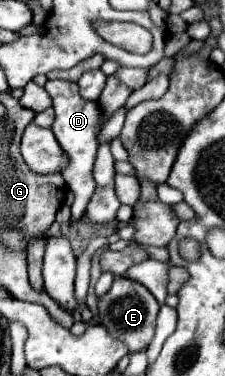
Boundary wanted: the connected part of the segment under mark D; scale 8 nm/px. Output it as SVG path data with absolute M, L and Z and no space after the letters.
M47 80L45 84L45 90L47 94L51 96L53 100L53 110L55 110L55 122L53 122L53 134L59 142L59 146L63 148L63 152L67 154L67 164L65 168L61 170L69 190L75 194L75 200L73 200L73 206L71 206L71 212L73 212L73 218L71 220L81 220L83 212L85 212L85 206L95 190L95 182L93 182L93 176L91 176L91 170L93 170L93 162L95 162L95 152L99 148L97 144L97 134L99 134L99 124L101 124L101 112L97 110L97 102L91 102L91 100L83 100L79 96L79 90L77 90L77 84L75 82L65 82L65 80Z

